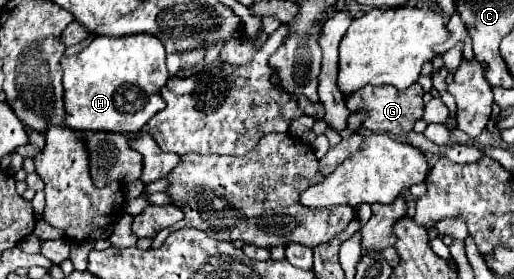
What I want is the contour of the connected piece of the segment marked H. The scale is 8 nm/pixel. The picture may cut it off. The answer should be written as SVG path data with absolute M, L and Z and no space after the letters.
M136 33L134 37L94 37L94 41L84 49L80 51L78 55L72 55L72 57L62 57L62 69L64 69L64 77L62 77L62 85L64 85L64 107L66 107L66 127L68 129L74 129L74 131L104 131L104 133L122 133L122 135L130 135L130 133L136 133L140 131L148 119L158 113L160 109L166 107L166 103L162 101L160 97L160 89L162 85L166 85L168 81L168 69L166 69L166 51L164 51L164 45L162 41L158 41L158 37L150 37L148 33Z

